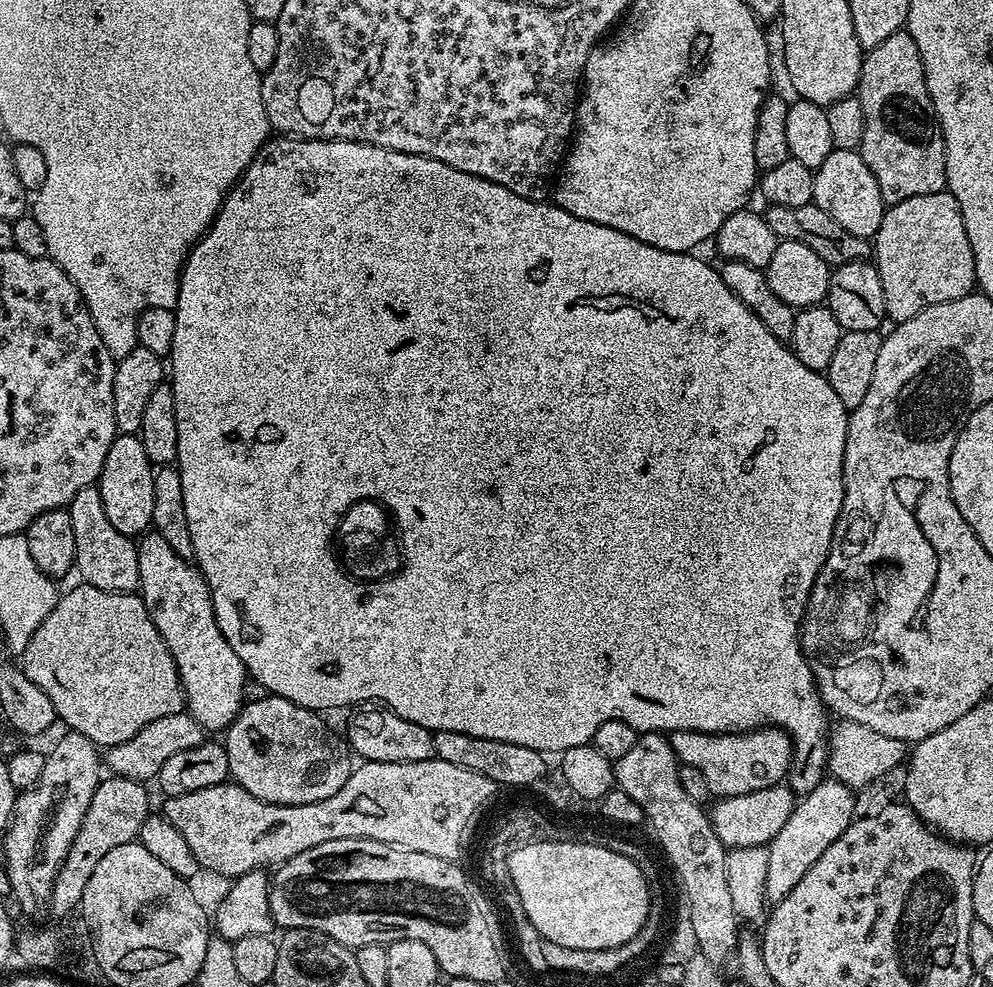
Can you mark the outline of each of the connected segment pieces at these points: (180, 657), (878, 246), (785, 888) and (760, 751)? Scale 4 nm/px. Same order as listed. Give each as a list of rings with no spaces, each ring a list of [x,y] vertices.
[[[155,530],[143,533],[136,549],[140,575],[138,592],[174,658],[180,685],[184,688],[186,711],[209,733],[223,733],[246,704],[244,687],[249,675],[242,658],[234,654],[230,642],[226,642],[222,630],[218,630],[212,595],[204,575],[195,563],[174,554],[166,538]]]
[[[947,190],[887,205],[882,226],[874,237],[874,256],[875,252],[878,278],[882,278],[884,315],[894,321],[914,318],[918,310],[938,306],[938,302],[954,302],[977,287],[966,222],[962,222],[962,210]]]
[[[825,778],[820,781],[810,794],[799,797],[796,807],[792,809],[790,818],[786,818],[786,826],[778,830],[778,834],[766,845],[766,898],[775,902],[786,898],[790,890],[794,890],[799,880],[822,858],[822,853],[849,828],[853,820],[857,819],[857,793],[844,785],[842,781]]]
[[[775,726],[754,728],[751,732],[678,730],[671,733],[670,739],[677,760],[701,772],[706,777],[706,786],[710,786],[712,796],[716,798],[766,790],[781,783],[792,766],[792,738],[783,728]]]

